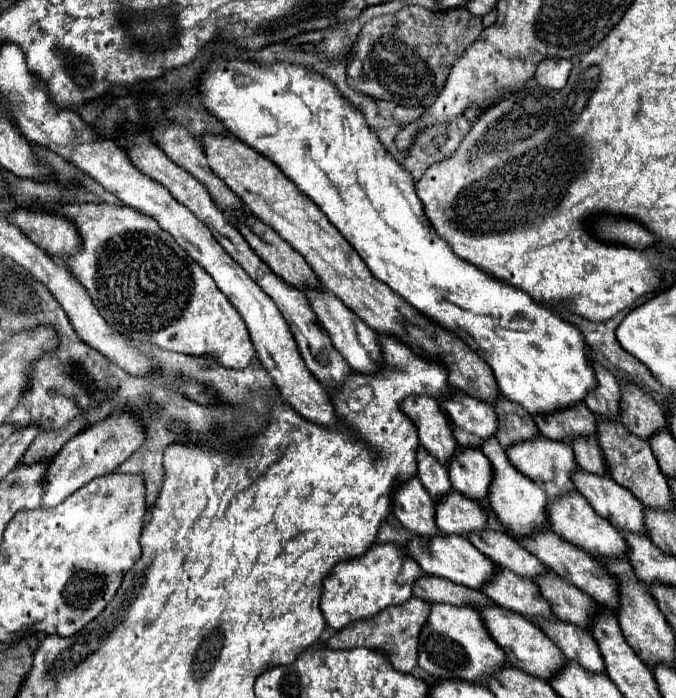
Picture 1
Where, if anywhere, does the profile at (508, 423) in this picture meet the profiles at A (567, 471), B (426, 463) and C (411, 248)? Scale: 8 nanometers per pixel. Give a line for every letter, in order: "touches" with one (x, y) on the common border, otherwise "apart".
A: touches (524, 442)
B: apart
C: touches (518, 405)

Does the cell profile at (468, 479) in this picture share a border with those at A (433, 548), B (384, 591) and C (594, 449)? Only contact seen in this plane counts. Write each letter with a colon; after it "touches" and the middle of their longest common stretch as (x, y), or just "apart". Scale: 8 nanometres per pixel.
A: apart
B: apart
C: apart

